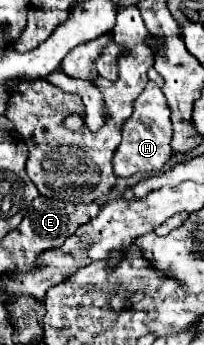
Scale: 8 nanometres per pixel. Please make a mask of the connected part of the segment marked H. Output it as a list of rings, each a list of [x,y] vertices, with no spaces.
[[[147,83],[143,93],[139,95],[139,99],[135,101],[133,115],[123,123],[123,141],[117,147],[115,157],[113,157],[113,171],[117,177],[129,177],[129,175],[141,173],[141,171],[145,171],[145,173],[157,171],[167,163],[167,159],[171,157],[169,143],[171,143],[171,135],[173,135],[169,115],[171,115],[171,111],[169,111],[163,91],[155,83]]]

